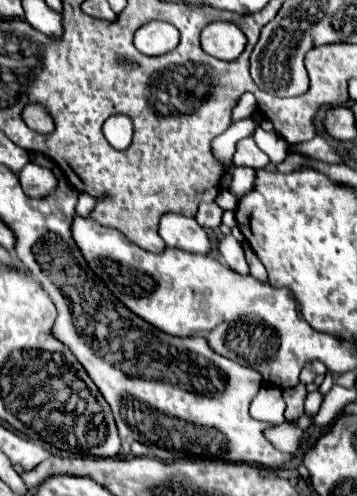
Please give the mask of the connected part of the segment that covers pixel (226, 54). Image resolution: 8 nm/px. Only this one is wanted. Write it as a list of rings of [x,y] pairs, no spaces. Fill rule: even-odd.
[[[212,22],[202,30],[202,48],[220,60],[234,60],[242,54],[246,36],[236,24]]]

